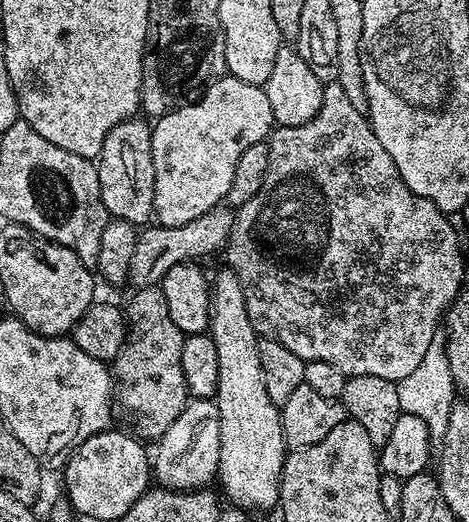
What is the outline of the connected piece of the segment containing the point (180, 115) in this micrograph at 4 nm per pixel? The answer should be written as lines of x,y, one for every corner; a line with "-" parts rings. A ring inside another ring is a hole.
226,74
212,81
197,98
194,104
182,103
165,116
156,117
152,125
151,154
155,162
153,214
156,223
163,228
187,226
187,222
195,222
195,218
218,207
226,199
243,152
264,141
275,128
271,102
267,102
267,94
260,84
243,82

